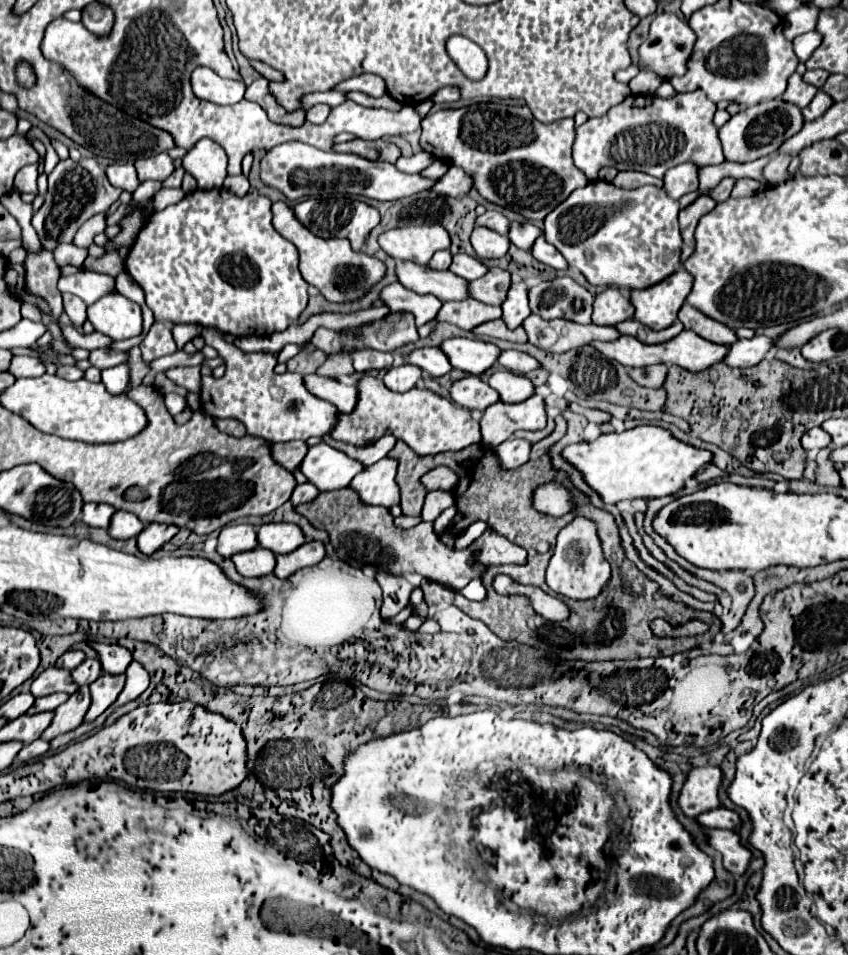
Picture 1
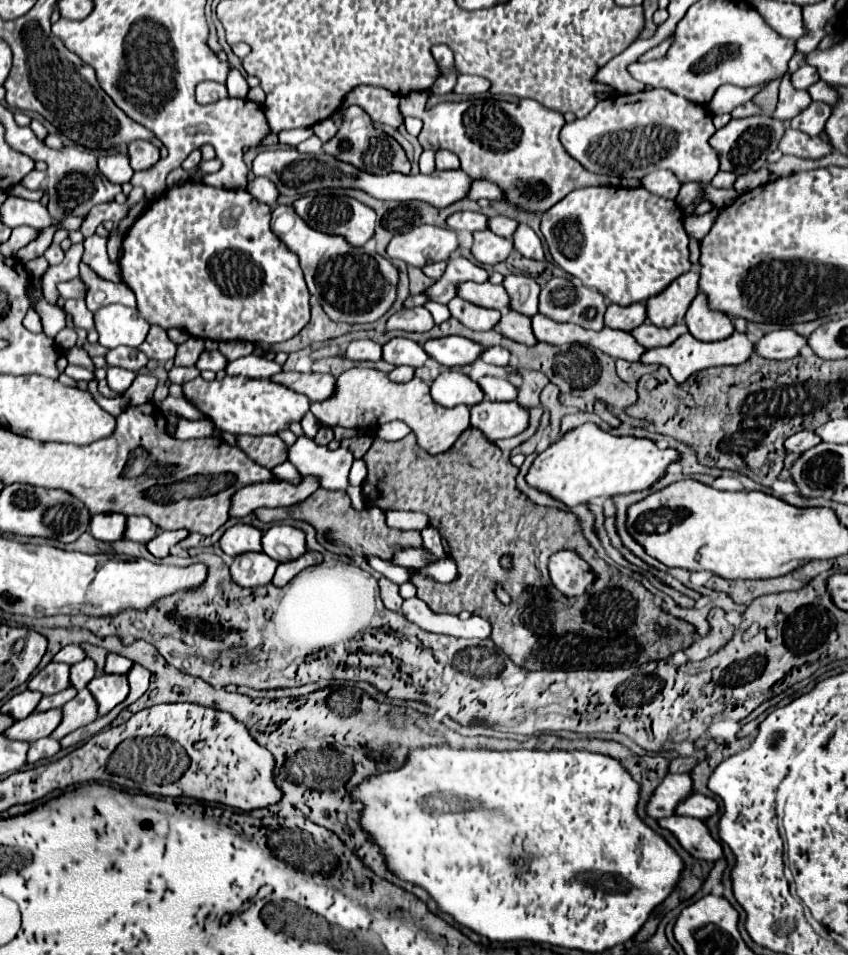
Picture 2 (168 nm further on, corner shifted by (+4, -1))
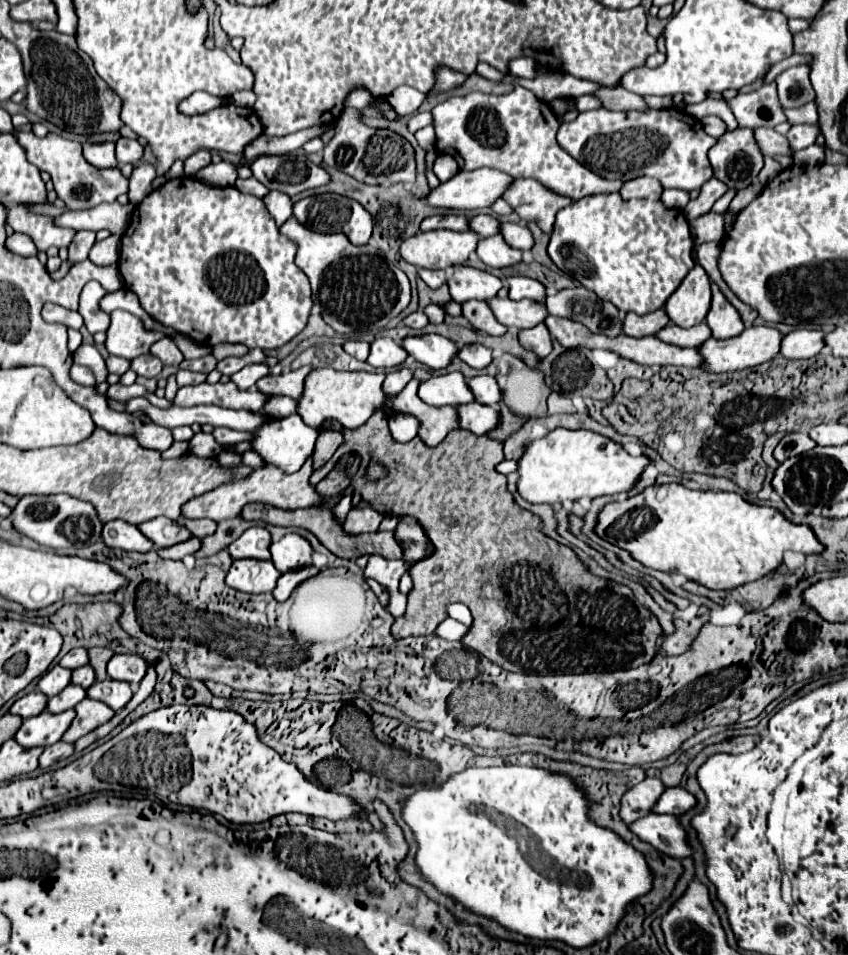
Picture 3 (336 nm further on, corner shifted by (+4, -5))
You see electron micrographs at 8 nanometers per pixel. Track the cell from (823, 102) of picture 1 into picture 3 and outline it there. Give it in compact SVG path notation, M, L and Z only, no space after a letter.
M813 123L813 125L793 125L787 133L787 139L789 139L789 145L795 151L799 151L799 149L813 145L819 133L821 133L821 129L819 129L817 123Z

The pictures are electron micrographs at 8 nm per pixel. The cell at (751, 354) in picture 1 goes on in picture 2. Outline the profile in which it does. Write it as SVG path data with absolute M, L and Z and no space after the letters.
M779 329L767 333L761 341L755 343L755 353L765 359L793 359L807 347L807 339L793 329Z

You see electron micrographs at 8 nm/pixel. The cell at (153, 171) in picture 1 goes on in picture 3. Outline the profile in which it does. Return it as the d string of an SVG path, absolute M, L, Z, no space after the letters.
M121 137L117 141L117 161L121 165L125 163L131 163L131 165L137 165L143 157L143 145L139 141L133 141L133 139L125 139Z

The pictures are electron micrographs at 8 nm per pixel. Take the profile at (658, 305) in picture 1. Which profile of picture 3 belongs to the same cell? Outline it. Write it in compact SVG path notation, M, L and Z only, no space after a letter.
M695 265L681 281L677 291L667 299L665 313L669 323L679 327L693 327L701 323L711 303L711 281L701 265Z

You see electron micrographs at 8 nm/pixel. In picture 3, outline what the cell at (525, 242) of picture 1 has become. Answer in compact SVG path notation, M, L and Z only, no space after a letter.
M477 215L471 219L471 229L479 235L479 237L491 237L501 233L501 223L493 217L493 215Z

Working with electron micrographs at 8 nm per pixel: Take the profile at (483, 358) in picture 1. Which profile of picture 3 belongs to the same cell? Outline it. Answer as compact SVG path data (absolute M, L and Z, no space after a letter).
M421 335L421 337L407 337L403 347L409 355L413 355L419 363L427 365L429 369L445 369L457 357L457 345L441 335Z

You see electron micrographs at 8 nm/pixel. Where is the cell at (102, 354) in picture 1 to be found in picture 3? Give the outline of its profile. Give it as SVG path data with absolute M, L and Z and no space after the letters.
M141 355L141 357L135 357L131 361L131 369L137 373L137 375L143 375L143 377L157 377L161 373L161 361L153 355Z

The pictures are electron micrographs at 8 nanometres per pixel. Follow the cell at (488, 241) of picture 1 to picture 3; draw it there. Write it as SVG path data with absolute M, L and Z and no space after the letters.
M501 235L481 239L477 245L477 255L489 267L509 267L519 263L523 257L523 253L517 249L511 249Z

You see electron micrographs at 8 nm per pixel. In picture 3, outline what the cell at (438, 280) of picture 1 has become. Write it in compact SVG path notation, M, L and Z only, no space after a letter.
M491 297L487 305L493 309L493 315L497 317L499 323L515 329L527 329L537 323L541 323L547 315L545 305L539 305L529 299L521 301L511 301L511 299L501 299L501 297Z

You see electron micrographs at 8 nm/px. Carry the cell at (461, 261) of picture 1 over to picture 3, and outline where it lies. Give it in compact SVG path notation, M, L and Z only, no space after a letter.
M457 265L451 267L453 273L447 279L451 299L457 303L469 301L469 299L489 299L495 297L497 291L501 289L501 281L481 269L473 269L469 265Z

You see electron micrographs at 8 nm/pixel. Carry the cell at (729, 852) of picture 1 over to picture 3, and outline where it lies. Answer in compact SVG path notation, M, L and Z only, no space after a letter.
M649 813L647 817L637 819L629 827L641 841L651 843L655 849L659 849L669 857L687 859L693 857L695 853L687 841L687 831L673 815Z

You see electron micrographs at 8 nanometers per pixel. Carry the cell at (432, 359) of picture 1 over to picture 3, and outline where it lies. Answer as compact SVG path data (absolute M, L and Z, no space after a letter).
M375 339L371 343L371 353L367 363L371 363L373 367L397 367L405 363L407 357L409 355L405 353L401 343L393 339Z

